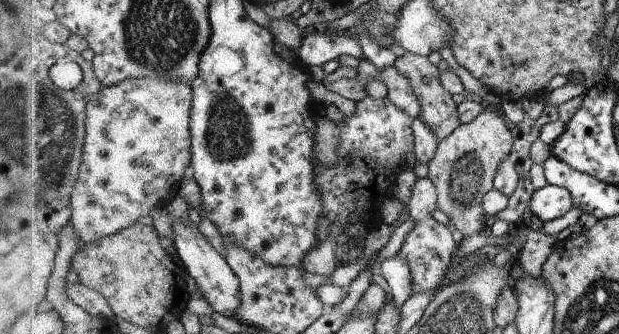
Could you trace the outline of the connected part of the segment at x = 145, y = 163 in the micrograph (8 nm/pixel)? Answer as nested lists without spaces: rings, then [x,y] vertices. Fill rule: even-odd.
[[[159,78],[130,79],[117,86],[104,87],[89,98],[85,162],[72,197],[72,222],[80,239],[78,252],[135,226],[141,218],[151,216],[155,208],[168,205],[179,193],[181,182],[191,175],[194,160],[193,110],[191,83]]]

